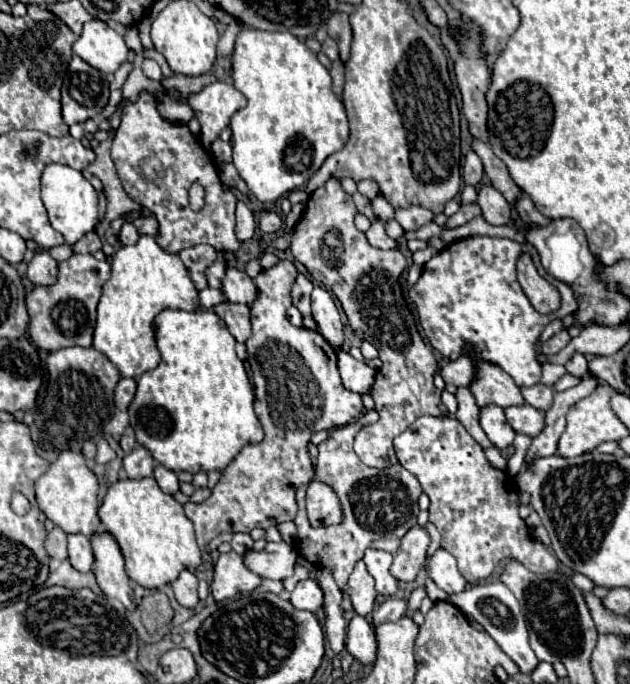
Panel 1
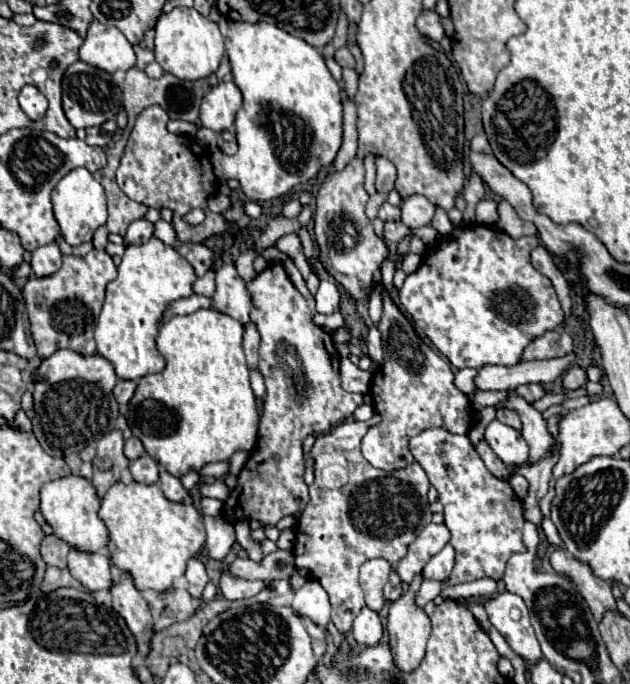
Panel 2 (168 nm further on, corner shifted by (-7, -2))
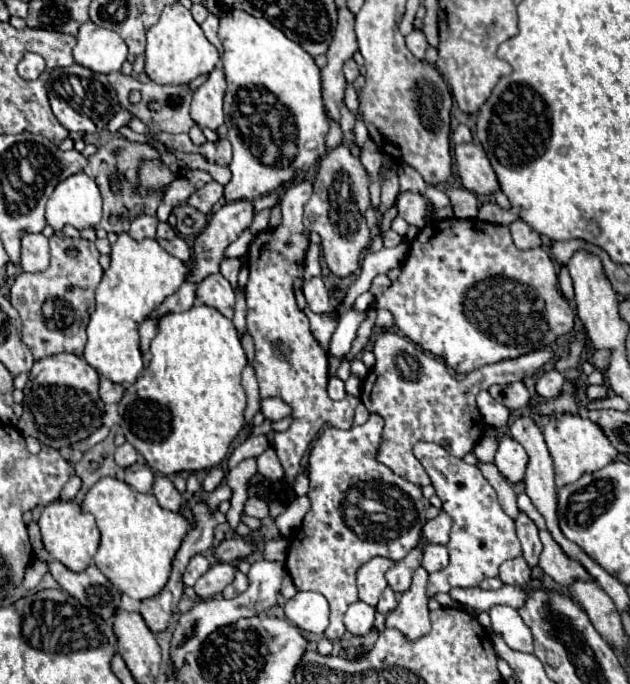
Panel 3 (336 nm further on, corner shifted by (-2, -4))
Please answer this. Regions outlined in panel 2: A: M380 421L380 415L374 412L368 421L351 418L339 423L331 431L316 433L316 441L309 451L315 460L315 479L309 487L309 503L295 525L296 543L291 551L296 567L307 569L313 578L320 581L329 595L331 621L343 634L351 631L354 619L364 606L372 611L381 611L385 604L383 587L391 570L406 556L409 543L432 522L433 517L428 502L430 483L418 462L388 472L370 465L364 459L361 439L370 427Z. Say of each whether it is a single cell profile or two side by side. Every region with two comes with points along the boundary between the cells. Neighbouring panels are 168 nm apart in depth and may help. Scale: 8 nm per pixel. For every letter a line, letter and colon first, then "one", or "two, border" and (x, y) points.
A: two, border (393, 566), (384, 558), (374, 557), (359, 567), (358, 582), (365, 605)

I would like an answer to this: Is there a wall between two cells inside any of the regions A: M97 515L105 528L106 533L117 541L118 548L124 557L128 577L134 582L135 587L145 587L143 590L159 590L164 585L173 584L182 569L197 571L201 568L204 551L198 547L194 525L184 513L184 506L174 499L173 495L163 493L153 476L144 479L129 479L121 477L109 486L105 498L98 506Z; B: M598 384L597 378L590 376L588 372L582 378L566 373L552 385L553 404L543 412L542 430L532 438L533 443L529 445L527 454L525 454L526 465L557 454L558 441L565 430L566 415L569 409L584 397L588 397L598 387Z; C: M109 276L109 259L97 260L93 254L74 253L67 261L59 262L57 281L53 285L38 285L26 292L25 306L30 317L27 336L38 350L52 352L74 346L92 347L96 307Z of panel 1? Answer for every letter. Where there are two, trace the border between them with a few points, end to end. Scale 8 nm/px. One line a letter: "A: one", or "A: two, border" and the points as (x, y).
A: one
B: two, border (580, 378), (576, 385), (554, 392)
C: one

